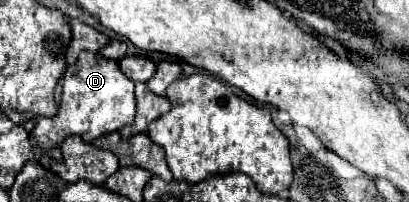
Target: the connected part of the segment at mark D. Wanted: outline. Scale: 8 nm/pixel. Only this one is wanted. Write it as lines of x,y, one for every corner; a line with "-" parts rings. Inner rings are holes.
85,51
73,65
68,65
63,75
63,93
59,111
51,119
41,119
29,133
29,141
35,147
57,147
69,135
79,135
85,143
95,141
101,135
119,131
131,125
136,115
136,97
133,95
133,81
129,81
117,61

